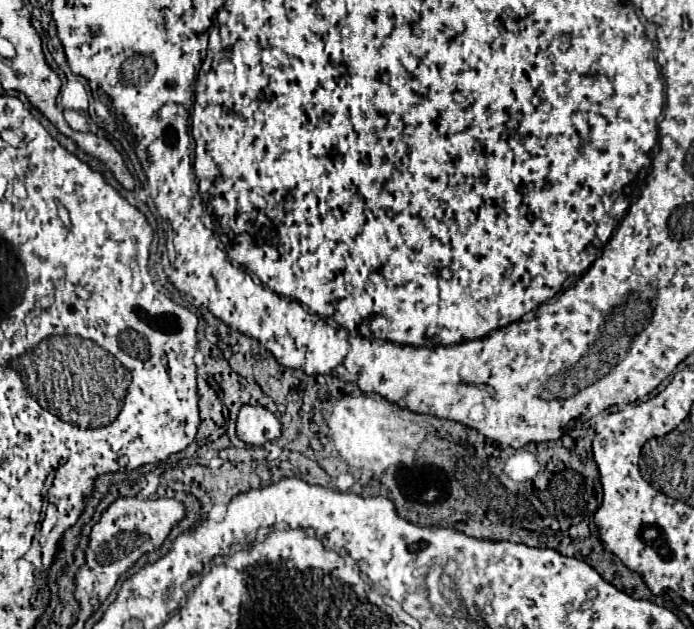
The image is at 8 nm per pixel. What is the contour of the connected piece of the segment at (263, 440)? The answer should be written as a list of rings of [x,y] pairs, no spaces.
[[[242,405],[236,417],[236,435],[248,443],[262,447],[280,437],[282,425],[274,413],[260,405]]]

